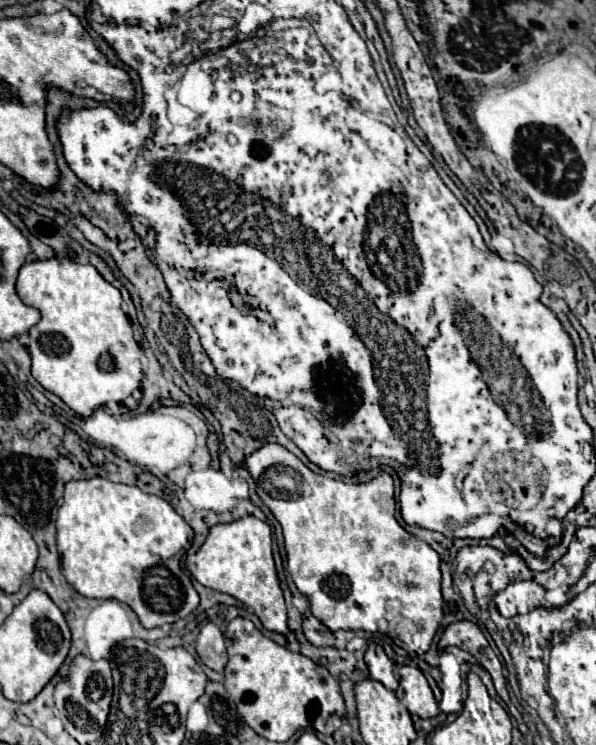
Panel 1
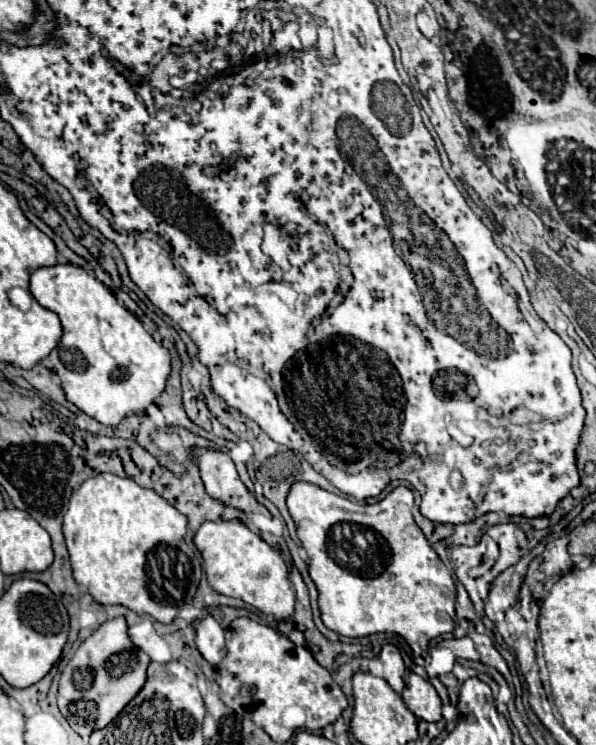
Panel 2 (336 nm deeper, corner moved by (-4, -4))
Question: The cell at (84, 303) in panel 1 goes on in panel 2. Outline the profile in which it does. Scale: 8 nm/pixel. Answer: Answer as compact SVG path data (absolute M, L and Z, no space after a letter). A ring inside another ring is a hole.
M55 264L55 266L49 266L49 268L37 268L37 270L31 274L31 286L29 286L31 294L35 296L35 300L37 300L43 308L55 312L55 314L59 316L59 320L61 320L63 336L61 336L59 344L51 350L49 360L51 360L51 364L53 364L53 372L55 372L55 374L59 376L59 380L61 380L61 388L63 388L67 400L73 402L73 404L75 404L79 410L83 410L87 416L99 420L101 424L109 424L109 426L117 426L127 414L141 414L141 412L145 412L145 408L147 408L149 404L153 404L153 400L163 392L165 382L167 382L167 376L169 376L169 372L171 372L171 358L169 358L169 352L167 352L161 344L157 344L157 342L153 340L152 335L147 331L147 329L151 329L151 325L156 324L147 317L145 313L141 319L131 313L118 299L114 292L115 289L119 288L115 288L114 284L112 289L108 288L94 276L89 276L84 268L73 264Z

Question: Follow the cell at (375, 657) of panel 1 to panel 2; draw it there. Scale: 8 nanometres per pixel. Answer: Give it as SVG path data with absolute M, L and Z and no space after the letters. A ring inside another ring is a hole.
M385 644L383 650L371 659L368 671L373 676L380 676L387 680L387 684L395 690L403 690L403 674L405 674L405 664L399 654L399 650L393 644Z

